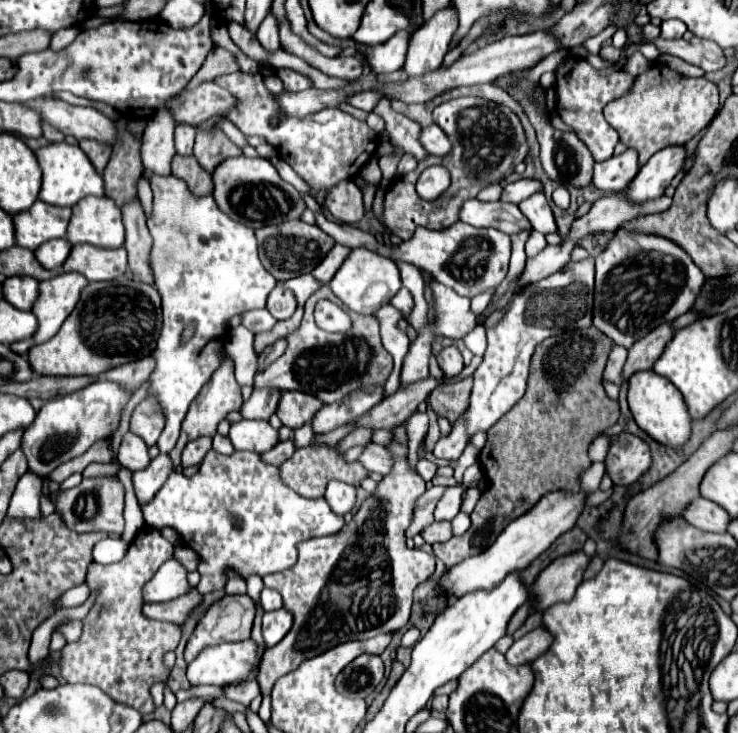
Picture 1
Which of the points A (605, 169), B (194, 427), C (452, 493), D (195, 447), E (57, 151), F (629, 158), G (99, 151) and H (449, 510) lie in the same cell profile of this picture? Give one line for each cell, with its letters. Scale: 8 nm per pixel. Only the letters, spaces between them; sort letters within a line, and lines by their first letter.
A F
B
C H
D
E
G

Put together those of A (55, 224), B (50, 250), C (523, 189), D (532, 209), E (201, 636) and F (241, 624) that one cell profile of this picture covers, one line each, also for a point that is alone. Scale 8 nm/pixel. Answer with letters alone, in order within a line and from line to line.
A
B
C
D
E F

